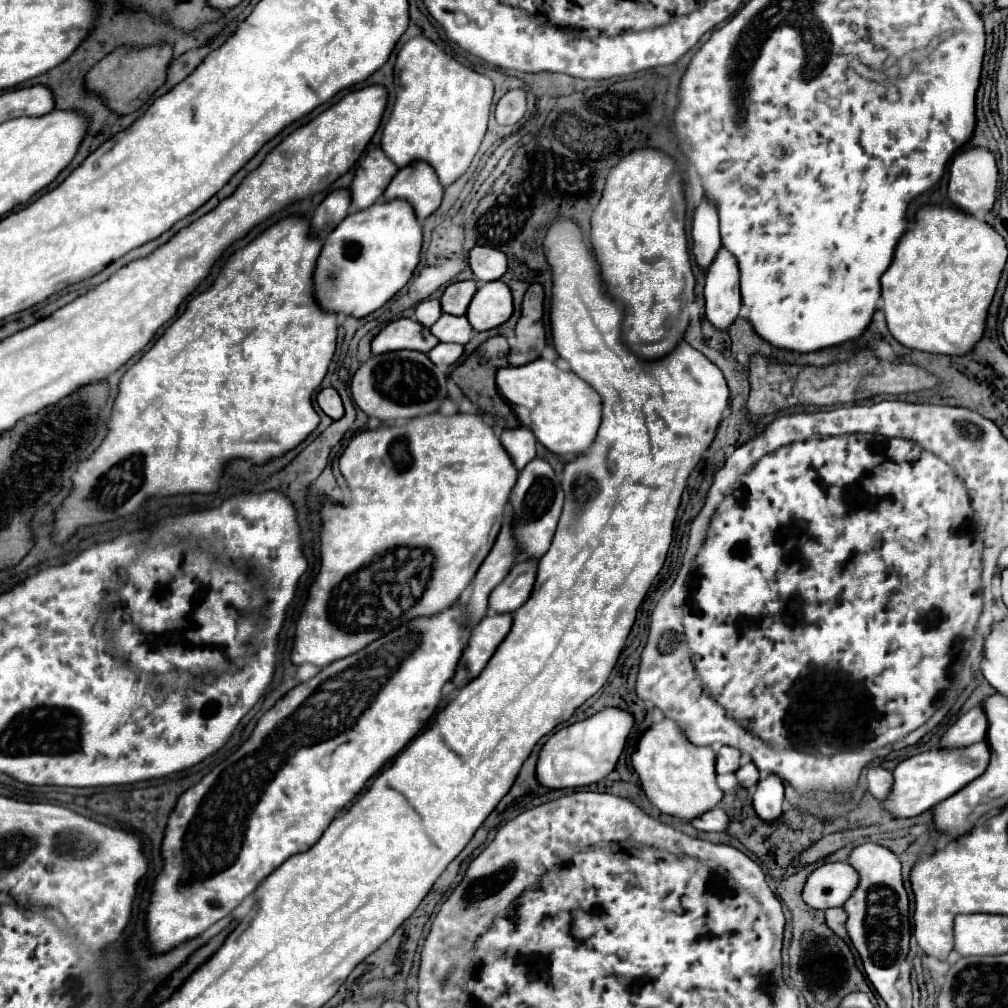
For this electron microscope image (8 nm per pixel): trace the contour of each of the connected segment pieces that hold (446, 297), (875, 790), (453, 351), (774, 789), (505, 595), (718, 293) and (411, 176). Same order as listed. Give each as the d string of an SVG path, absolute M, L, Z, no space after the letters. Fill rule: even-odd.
M475 279L459 281L459 283L449 285L443 291L443 297L441 297L443 311L451 313L451 315L465 315L475 291L477 291L477 281Z
M869 769L867 771L867 781L869 781L869 791L875 799L879 801L885 801L891 793L891 787L893 787L893 773L887 771L887 769Z
M439 343L435 349L431 349L429 357L437 367L449 367L459 361L463 355L463 347L457 343Z
M767 775L757 783L753 795L753 809L761 821L773 823L783 813L783 783L779 777Z
M519 561L509 571L505 581L501 581L501 585L497 585L489 595L489 609L493 609L495 613L517 611L531 595L535 583L535 571L537 561Z
M721 249L715 261L707 269L705 281L705 317L719 331L727 331L739 317L741 293L737 261L725 249Z
M409 165L409 169L399 169L389 187L385 189L385 201L403 199L411 203L415 217L419 221L427 219L443 199L441 183L429 165Z

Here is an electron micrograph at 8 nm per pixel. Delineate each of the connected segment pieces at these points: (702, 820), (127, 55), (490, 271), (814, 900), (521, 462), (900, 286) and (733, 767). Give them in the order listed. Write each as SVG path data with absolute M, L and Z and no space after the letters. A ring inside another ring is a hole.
M715 807L715 809L711 809L709 813L701 815L699 819L691 821L691 825L693 825L695 829L699 829L699 831L727 831L727 827L729 827L729 817L727 817L727 813L725 813L723 809Z
M157 43L149 47L117 47L87 73L85 83L87 89L101 93L115 113L133 113L165 83L171 59L173 47L167 43Z
M473 247L469 253L469 265L477 281L495 281L507 273L507 255L493 247Z
M825 863L817 867L803 889L803 901L813 909L843 907L857 889L859 875L849 863Z
M527 427L505 429L501 433L501 445L513 459L517 471L521 471L535 457L535 435Z
M925 207L917 213L917 223L901 237L893 263L881 277L881 309L885 313L891 335L909 349L939 355L967 355L985 333L989 305L997 291L1001 271L1007 261L1007 245L1003 237L987 223L965 215L959 209Z
M721 747L717 751L717 773L735 773L739 769L739 751L733 747Z

